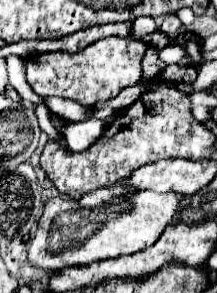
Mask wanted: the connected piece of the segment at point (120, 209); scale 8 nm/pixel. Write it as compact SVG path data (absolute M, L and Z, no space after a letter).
M120 182L114 186L92 190L92 194L84 194L80 200L50 198L46 200L42 218L38 220L38 232L28 250L28 260L40 270L56 272L66 266L84 266L90 262L100 262L104 258L118 258L144 250L146 246L152 246L162 234L162 230L174 220L182 198L182 194L174 192L160 194L154 190L130 190L130 186L122 186Z

